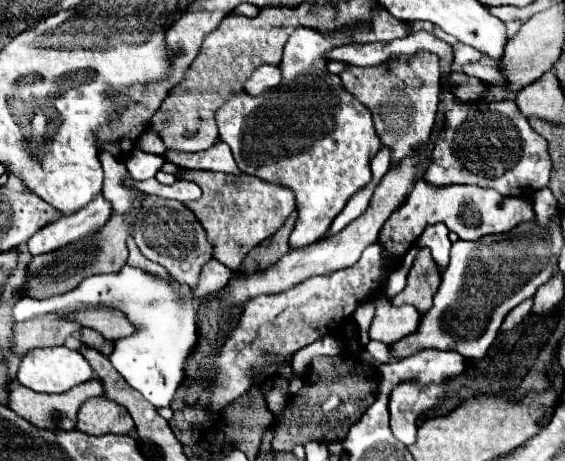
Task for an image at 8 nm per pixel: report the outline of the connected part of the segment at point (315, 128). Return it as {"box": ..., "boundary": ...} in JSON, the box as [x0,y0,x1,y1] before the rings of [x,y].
{"box":[217,28,383,248],"boundary":[[[297,28],[285,44],[283,62],[279,66],[283,72],[283,82],[293,84],[277,86],[275,90],[269,90],[261,96],[249,96],[247,92],[235,94],[225,102],[221,110],[217,110],[219,138],[225,140],[225,144],[229,144],[239,170],[277,186],[281,182],[283,186],[293,190],[297,222],[291,232],[291,248],[305,248],[325,236],[329,224],[345,208],[347,200],[369,184],[371,156],[375,156],[383,146],[373,128],[371,112],[355,100],[341,100],[341,78],[325,72],[327,60],[323,58],[323,52],[341,44],[349,44],[351,40],[345,32],[349,30],[323,36],[313,28]]]}

